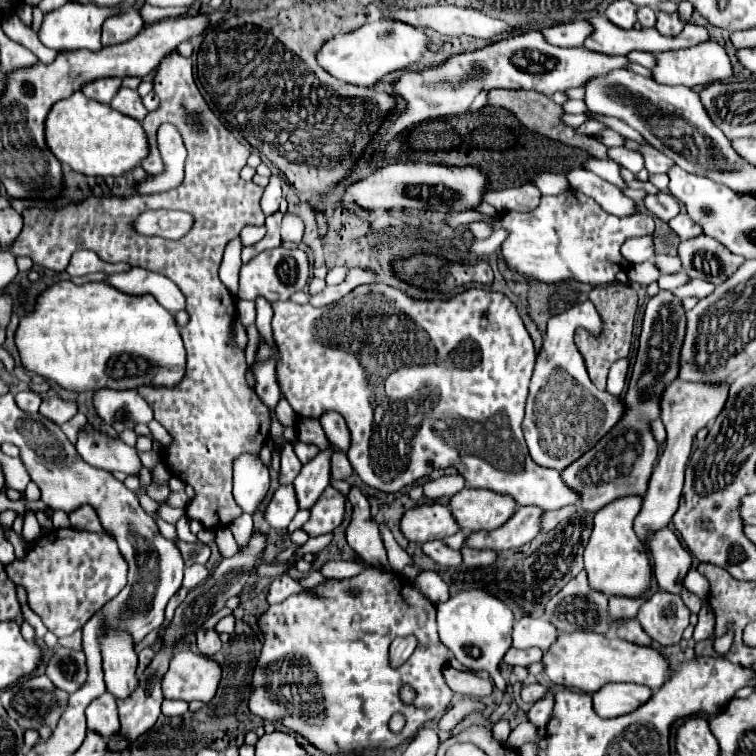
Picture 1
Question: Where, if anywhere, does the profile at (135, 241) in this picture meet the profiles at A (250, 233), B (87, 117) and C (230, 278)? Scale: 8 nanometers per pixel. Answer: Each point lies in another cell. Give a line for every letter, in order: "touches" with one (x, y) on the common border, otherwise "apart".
A: touches (250, 224)
B: touches (148, 143)
C: touches (219, 267)

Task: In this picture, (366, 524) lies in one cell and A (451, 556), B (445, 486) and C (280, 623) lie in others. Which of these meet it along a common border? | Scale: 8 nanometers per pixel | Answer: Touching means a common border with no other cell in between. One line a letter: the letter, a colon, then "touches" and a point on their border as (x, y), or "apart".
A: apart
B: apart
C: touches (383, 569)

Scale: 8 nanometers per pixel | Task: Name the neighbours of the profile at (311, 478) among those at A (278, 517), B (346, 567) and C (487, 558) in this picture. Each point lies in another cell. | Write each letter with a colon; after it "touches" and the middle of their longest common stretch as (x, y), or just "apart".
A: touches (294, 497)
B: apart
C: apart

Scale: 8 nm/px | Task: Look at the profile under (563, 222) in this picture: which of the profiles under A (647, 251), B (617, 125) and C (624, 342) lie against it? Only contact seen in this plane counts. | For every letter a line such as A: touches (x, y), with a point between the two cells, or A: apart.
A: touches (625, 241)
B: apart
C: touches (605, 285)

